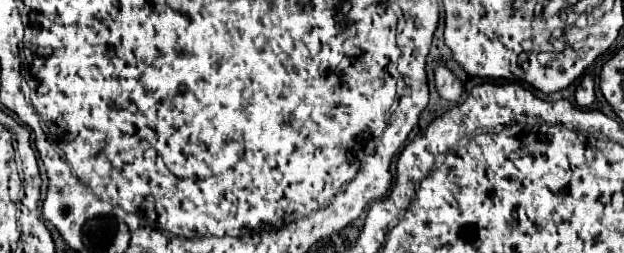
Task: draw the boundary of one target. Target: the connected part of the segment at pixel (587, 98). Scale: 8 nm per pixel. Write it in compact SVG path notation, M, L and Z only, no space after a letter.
M585 74L583 80L581 80L581 84L577 86L575 100L577 100L577 104L581 108L587 108L595 100L595 84L593 84L593 78L589 74Z

